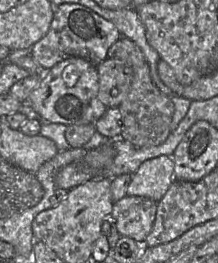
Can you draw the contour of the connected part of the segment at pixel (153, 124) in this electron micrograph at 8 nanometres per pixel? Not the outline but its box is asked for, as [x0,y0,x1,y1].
[107,36,174,147]

